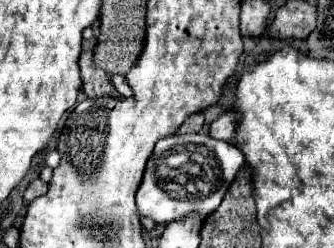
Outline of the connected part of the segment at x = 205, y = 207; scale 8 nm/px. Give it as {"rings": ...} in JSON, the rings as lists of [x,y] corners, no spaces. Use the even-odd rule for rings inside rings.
{"rings":[[[173,134],[167,138],[161,138],[155,144],[155,150],[147,162],[145,174],[143,174],[143,182],[137,190],[137,208],[141,216],[149,216],[153,218],[157,224],[169,224],[175,218],[183,218],[183,214],[189,212],[199,212],[203,216],[209,216],[213,210],[217,210],[217,206],[221,204],[227,188],[231,186],[231,182],[235,180],[235,174],[239,172],[239,168],[245,164],[245,154],[229,142],[223,140],[215,140],[209,134]],[[175,146],[197,146],[197,152],[209,152],[211,154],[211,162],[197,162],[203,170],[199,176],[191,176],[185,172],[179,172],[173,178],[173,166],[169,166],[169,156],[173,156]],[[205,168],[211,168],[211,174],[205,172]]]}

